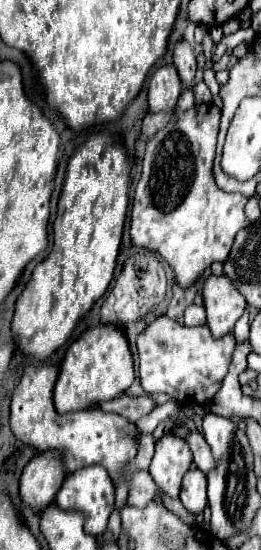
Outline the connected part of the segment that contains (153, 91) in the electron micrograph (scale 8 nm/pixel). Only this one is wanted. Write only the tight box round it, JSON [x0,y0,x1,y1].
[148,65,182,113]

